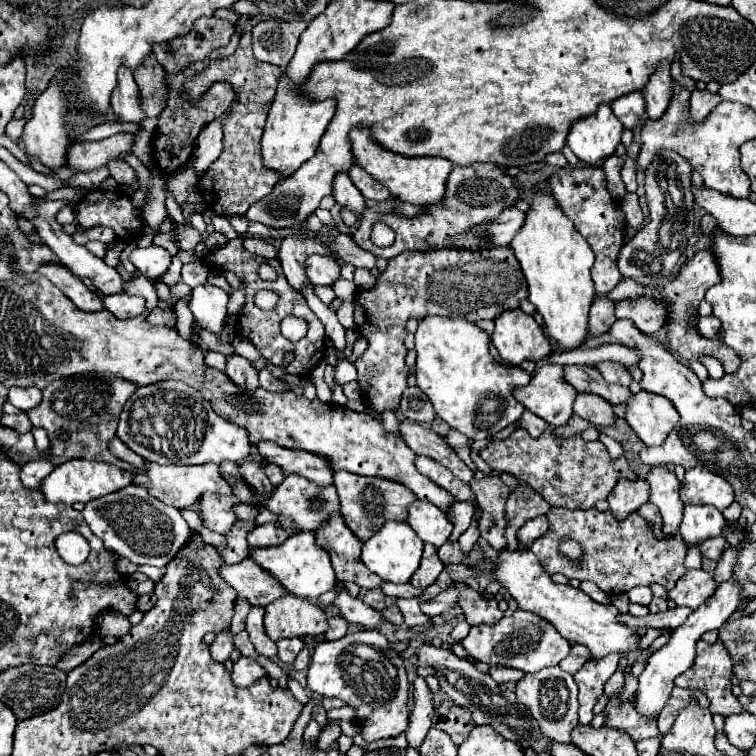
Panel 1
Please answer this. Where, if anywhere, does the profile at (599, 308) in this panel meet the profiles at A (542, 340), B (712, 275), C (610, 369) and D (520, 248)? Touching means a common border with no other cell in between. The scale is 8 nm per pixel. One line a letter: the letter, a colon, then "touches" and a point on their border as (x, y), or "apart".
A: apart
B: touches (610, 299)
C: apart
D: touches (588, 315)

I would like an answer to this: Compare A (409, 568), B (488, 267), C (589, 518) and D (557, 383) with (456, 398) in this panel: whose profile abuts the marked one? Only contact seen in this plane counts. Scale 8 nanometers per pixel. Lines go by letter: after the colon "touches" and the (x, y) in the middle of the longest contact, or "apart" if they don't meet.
A: apart
B: touches (449, 317)
C: apart
D: touches (521, 386)

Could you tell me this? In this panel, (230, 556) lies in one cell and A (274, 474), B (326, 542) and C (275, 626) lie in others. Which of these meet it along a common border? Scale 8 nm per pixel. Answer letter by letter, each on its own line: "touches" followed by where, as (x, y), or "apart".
A: apart
B: apart
C: apart

